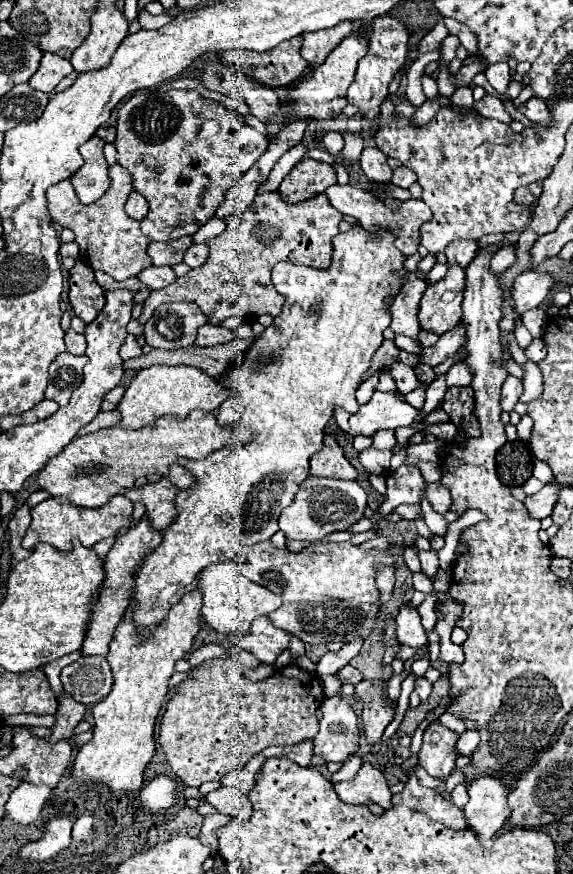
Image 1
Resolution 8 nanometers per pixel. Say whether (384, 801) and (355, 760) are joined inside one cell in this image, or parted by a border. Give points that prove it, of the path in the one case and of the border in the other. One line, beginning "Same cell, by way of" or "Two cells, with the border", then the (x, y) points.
Two cells, with the border (334, 785), (337, 782), (351, 780), (359, 772), (364, 762)

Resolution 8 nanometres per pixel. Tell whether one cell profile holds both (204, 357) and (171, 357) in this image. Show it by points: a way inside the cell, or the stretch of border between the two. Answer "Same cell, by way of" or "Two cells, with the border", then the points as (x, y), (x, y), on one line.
Same cell, by way of (187, 357)

